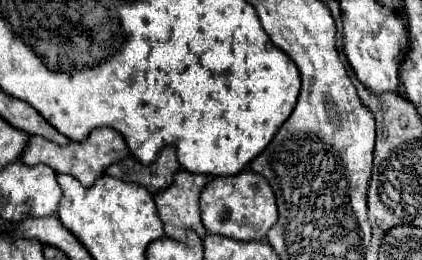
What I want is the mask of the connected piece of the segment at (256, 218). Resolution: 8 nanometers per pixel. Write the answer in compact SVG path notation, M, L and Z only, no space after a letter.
M251 170L233 176L217 176L209 180L201 194L201 218L209 234L237 240L265 240L267 232L277 222L277 204L269 182Z

